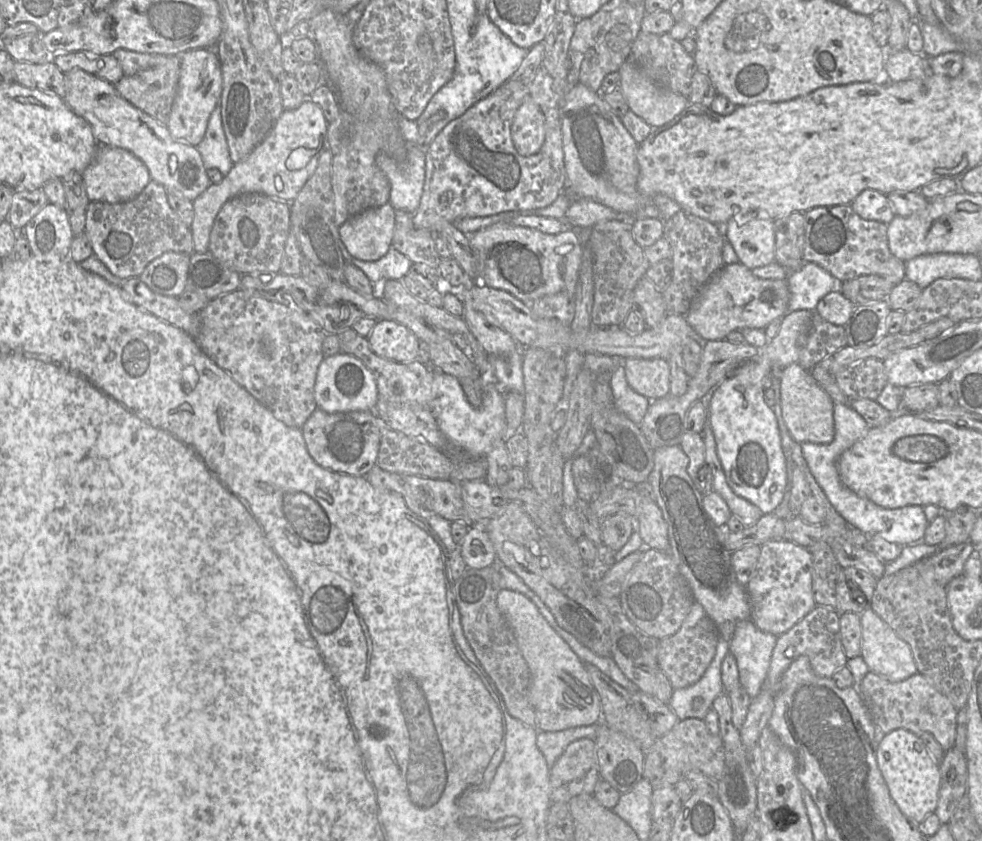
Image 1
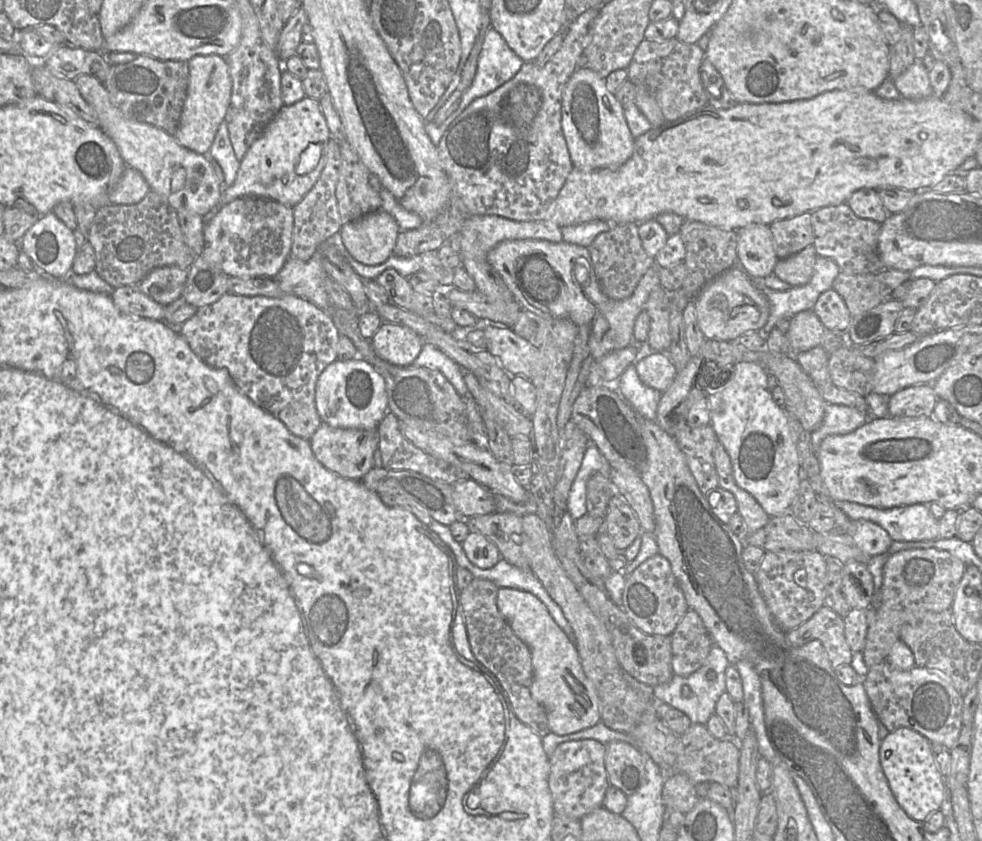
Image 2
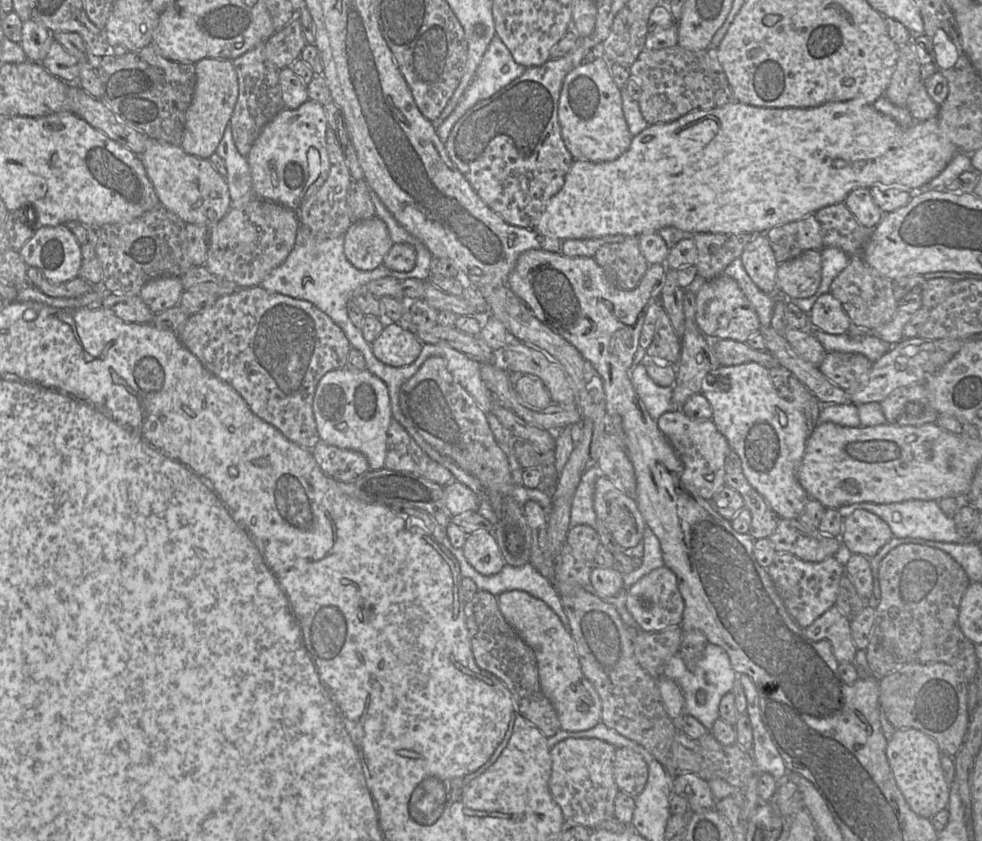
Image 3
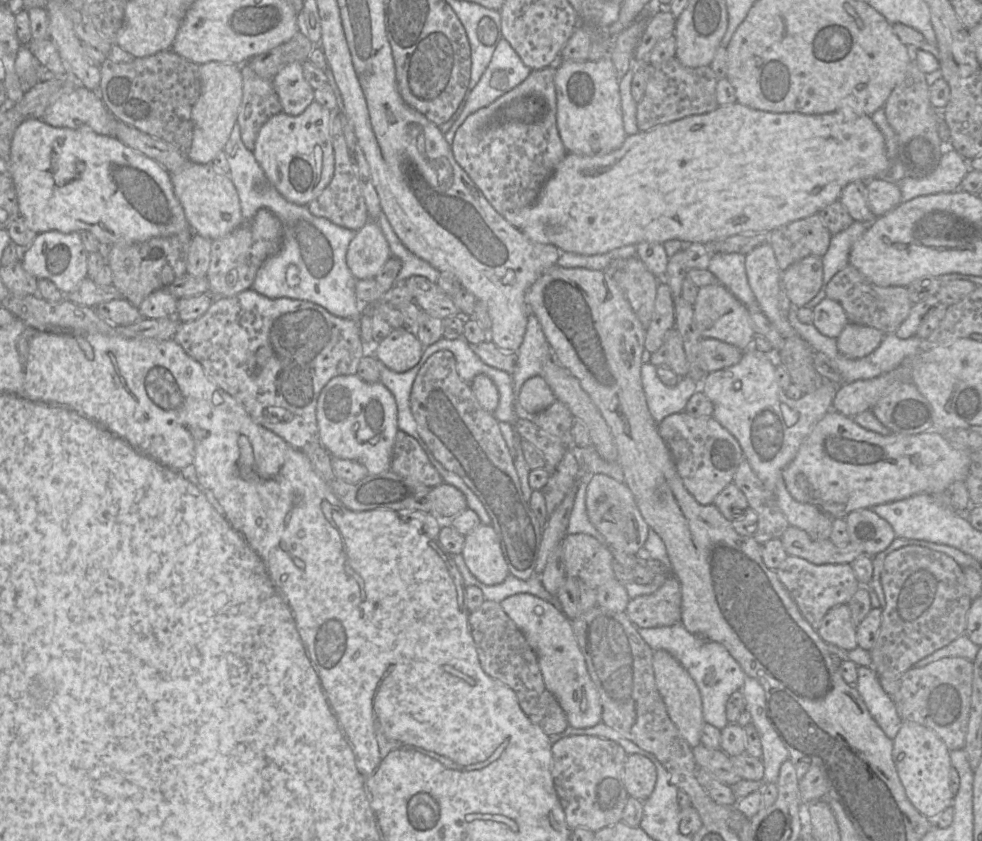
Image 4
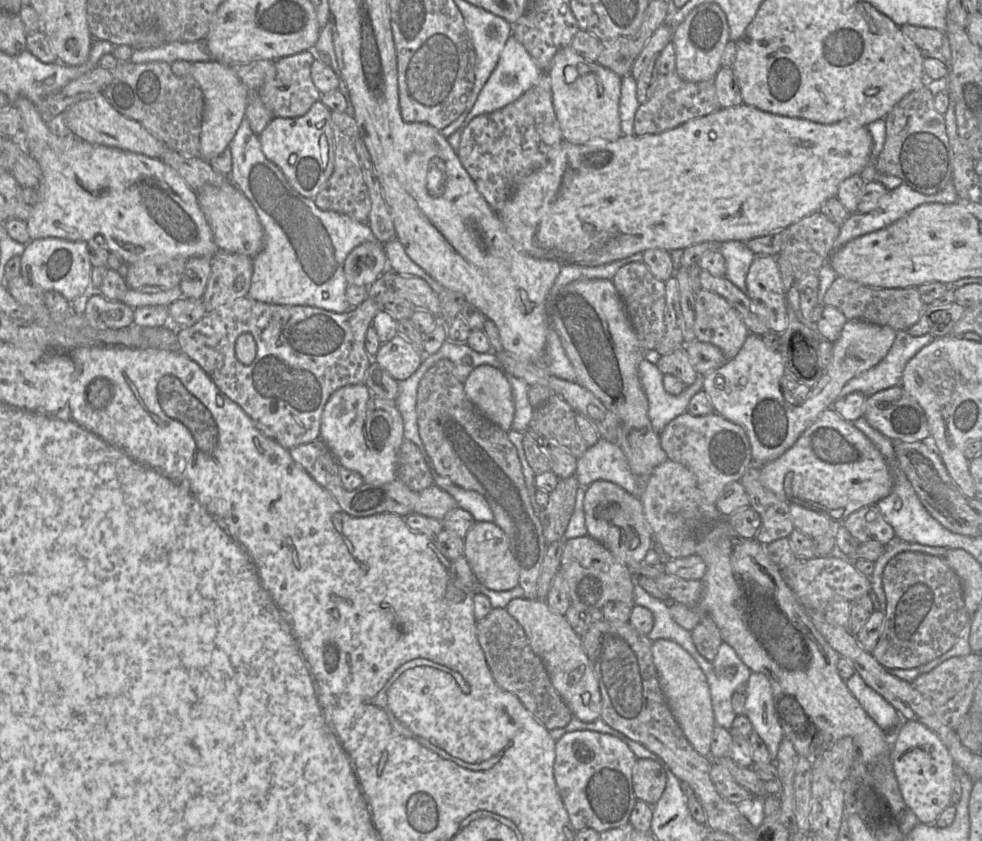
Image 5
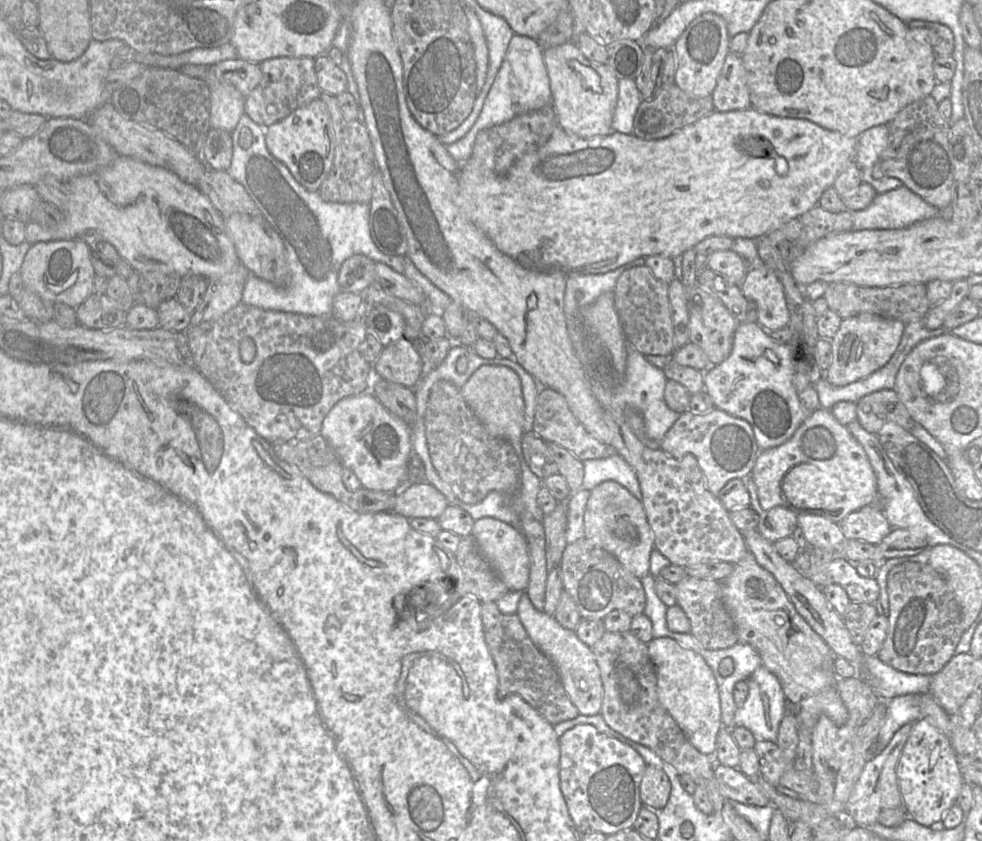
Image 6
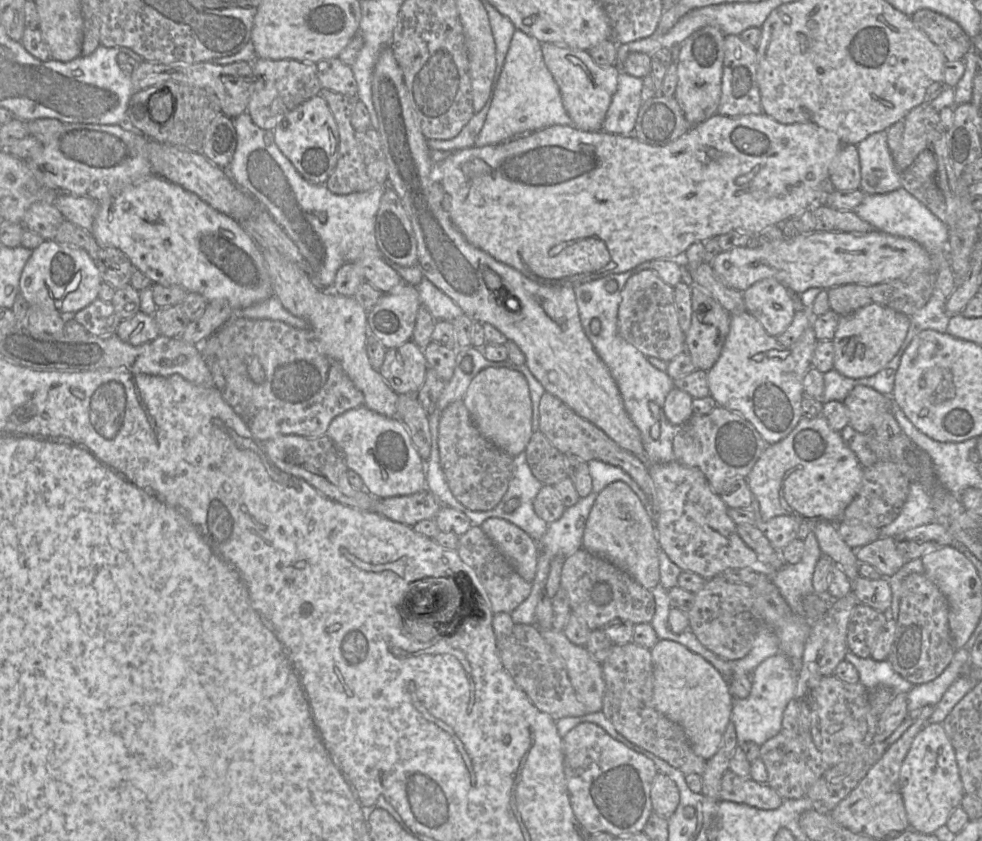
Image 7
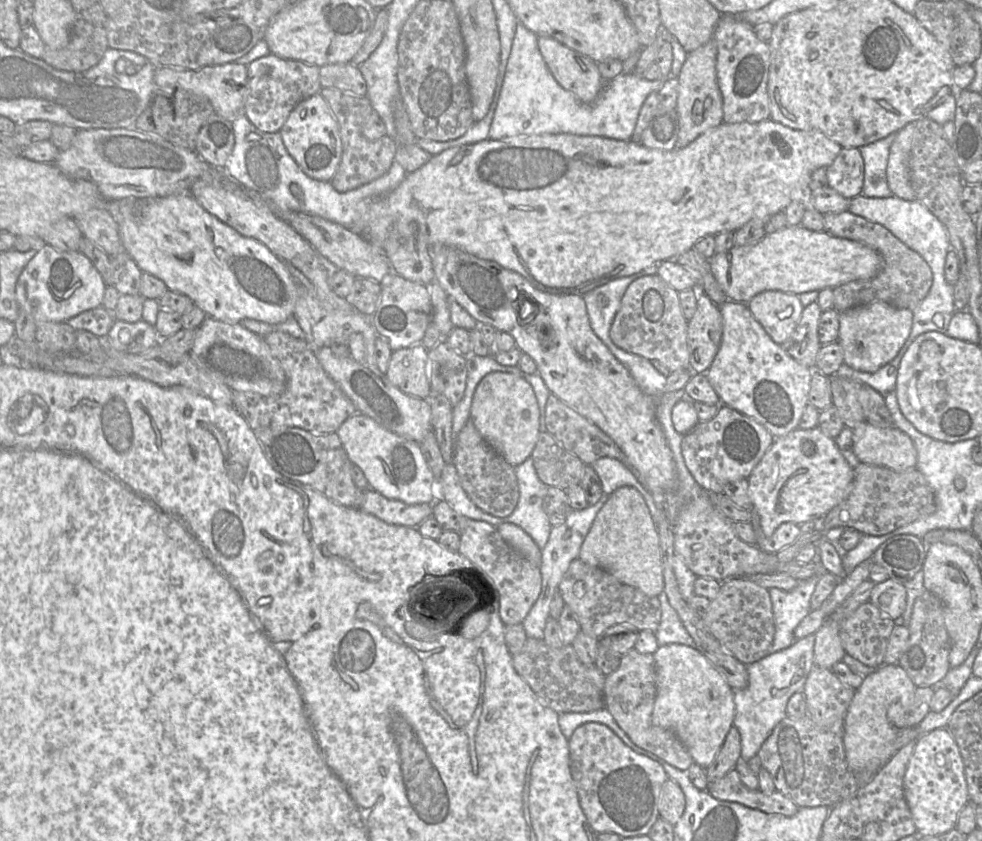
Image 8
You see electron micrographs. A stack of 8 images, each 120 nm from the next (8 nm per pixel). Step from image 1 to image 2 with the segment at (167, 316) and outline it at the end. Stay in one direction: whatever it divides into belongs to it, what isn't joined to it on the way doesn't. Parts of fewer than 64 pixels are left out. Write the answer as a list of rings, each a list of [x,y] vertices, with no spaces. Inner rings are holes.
[[[126,285],[115,288],[110,298],[123,314],[135,318],[164,321],[165,307],[138,289],[138,285]]]

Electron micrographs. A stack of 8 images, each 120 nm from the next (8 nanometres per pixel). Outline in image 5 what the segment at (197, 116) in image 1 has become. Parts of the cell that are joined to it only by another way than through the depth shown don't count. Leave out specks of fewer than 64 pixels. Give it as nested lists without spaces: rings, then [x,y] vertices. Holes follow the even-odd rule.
[[[216,60],[174,61],[171,71],[177,76],[191,76],[200,85],[204,97],[204,110],[200,134],[200,157],[210,162],[220,155],[234,138],[249,102],[249,89],[241,82],[230,65]]]

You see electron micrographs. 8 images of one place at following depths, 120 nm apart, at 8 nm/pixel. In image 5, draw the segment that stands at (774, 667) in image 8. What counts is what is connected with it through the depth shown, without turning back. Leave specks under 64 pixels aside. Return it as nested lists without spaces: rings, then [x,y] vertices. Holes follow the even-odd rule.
[[[752,672],[745,685],[747,699],[743,714],[748,717],[753,730],[766,744],[770,758],[775,762],[784,736],[775,715],[771,684],[764,674]]]

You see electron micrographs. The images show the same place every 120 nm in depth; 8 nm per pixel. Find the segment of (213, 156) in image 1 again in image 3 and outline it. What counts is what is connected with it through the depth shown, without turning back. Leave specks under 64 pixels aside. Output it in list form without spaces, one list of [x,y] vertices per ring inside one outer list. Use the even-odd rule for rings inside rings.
[[[230,122],[215,151],[227,168],[226,182],[229,189],[231,207],[239,208],[256,197],[252,188],[252,176],[247,158],[236,148]]]

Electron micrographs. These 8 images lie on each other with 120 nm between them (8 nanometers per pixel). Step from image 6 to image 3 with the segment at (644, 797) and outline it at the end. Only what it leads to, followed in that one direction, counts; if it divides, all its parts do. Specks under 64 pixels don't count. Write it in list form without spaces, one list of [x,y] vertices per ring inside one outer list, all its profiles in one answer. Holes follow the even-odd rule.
[[[617,748],[614,777],[619,791],[635,799],[647,783],[648,765],[635,751],[628,748]]]

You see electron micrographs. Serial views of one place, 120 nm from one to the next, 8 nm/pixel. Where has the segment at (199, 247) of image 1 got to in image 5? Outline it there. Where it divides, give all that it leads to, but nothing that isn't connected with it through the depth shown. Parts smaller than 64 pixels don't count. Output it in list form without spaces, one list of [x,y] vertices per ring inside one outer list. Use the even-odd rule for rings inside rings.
[[[320,99],[302,116],[274,117],[259,135],[261,149],[277,165],[299,194],[314,199],[334,172],[334,134],[331,110]]]

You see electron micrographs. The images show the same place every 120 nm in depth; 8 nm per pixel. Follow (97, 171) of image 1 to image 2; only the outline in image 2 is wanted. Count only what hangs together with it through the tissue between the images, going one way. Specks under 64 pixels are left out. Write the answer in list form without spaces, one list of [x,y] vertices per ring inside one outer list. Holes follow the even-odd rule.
[[[126,166],[117,183],[108,193],[109,204],[136,204],[150,191],[142,174]]]

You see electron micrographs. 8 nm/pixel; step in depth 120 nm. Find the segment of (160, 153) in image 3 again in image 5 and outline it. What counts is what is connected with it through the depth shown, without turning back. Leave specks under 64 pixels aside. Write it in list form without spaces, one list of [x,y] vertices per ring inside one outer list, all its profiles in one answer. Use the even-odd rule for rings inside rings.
[[[229,179],[220,186],[206,184],[194,191],[219,250],[254,258],[263,247],[264,231],[249,199]]]

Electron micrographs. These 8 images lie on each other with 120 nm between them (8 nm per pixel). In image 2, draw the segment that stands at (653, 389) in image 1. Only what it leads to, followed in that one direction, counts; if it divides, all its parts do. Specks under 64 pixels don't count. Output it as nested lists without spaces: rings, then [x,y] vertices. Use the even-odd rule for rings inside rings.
[[[640,344],[638,353],[633,365],[643,384],[664,392],[673,382],[677,369],[666,352],[648,351],[646,344]]]

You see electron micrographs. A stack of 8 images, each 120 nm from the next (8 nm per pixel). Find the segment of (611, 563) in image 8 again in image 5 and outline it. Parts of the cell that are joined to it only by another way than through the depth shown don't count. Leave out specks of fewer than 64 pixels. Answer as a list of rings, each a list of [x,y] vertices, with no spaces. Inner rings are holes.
[[[605,480],[593,482],[585,493],[584,512],[587,536],[603,544],[625,565],[640,564],[653,547],[653,535],[639,496],[631,495],[620,486]]]

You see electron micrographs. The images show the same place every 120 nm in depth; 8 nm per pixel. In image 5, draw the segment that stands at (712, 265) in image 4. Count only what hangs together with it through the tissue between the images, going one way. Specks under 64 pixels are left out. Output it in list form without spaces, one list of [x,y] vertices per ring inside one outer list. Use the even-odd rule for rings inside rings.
[[[742,241],[724,242],[717,249],[725,259],[725,277],[746,293],[746,278],[755,253]]]

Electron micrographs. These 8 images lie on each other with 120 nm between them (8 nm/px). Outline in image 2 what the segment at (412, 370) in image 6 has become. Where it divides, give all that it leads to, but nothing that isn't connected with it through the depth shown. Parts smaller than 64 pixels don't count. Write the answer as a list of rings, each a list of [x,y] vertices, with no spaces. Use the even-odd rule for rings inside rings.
[[[383,322],[370,340],[375,353],[392,365],[410,366],[418,357],[424,339],[411,329]]]

